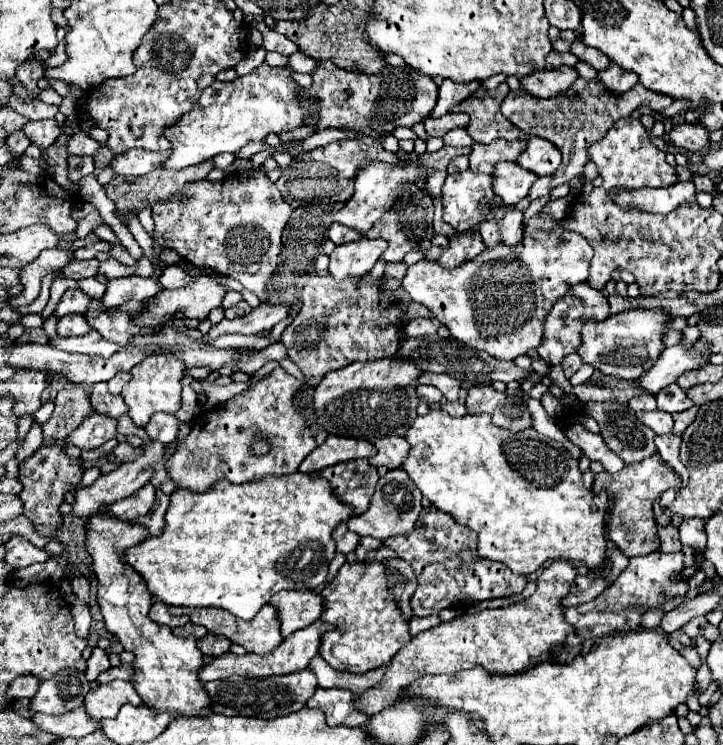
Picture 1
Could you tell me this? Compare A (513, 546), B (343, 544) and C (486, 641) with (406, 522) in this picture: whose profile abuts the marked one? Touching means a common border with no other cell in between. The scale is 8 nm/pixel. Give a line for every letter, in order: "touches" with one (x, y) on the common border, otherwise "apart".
A: touches (412, 481)
B: touches (351, 530)
C: apart

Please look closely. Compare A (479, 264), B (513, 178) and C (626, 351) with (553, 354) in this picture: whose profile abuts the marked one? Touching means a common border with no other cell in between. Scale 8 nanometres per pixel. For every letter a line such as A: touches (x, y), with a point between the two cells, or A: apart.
A: touches (551, 308)
B: apart
C: touches (583, 326)

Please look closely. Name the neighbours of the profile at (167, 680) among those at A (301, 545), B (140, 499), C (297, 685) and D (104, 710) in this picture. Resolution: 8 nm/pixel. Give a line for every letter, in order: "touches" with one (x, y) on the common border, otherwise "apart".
A: touches (135, 568)
B: touches (117, 516)
C: touches (208, 696)
D: touches (137, 692)

